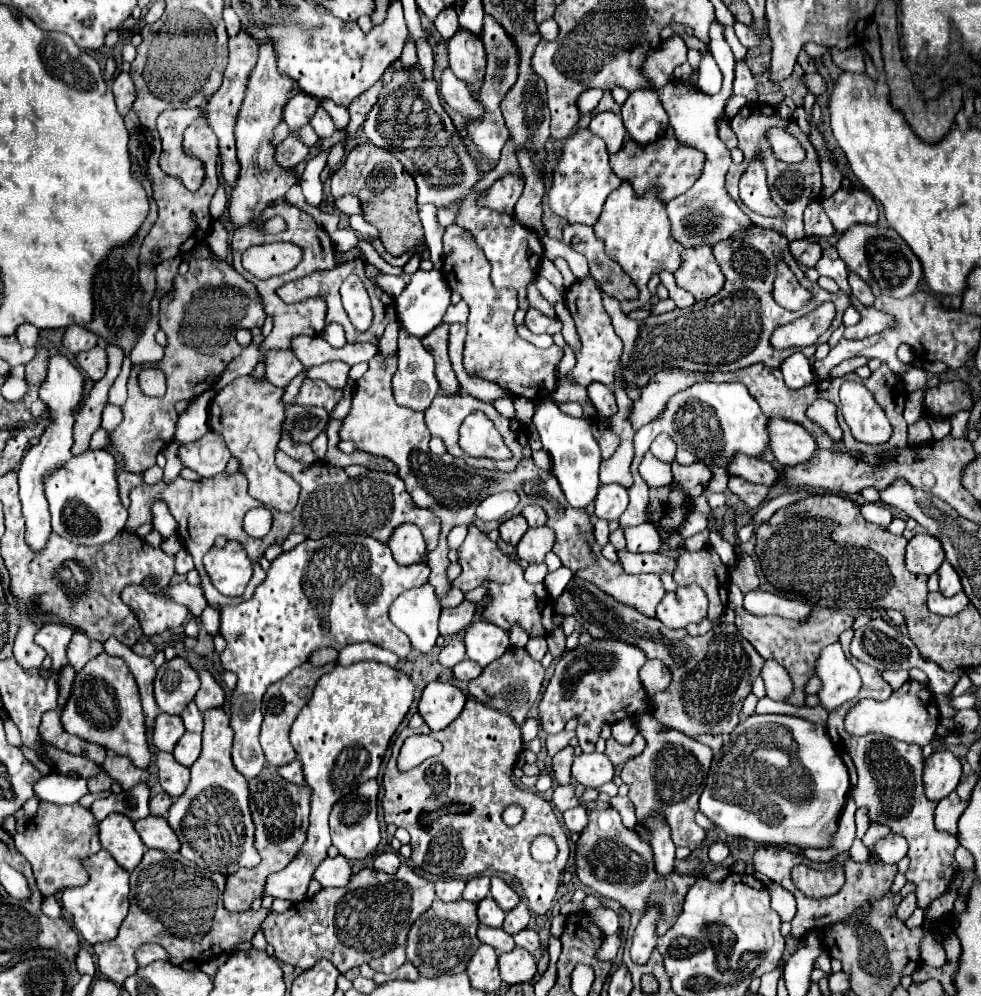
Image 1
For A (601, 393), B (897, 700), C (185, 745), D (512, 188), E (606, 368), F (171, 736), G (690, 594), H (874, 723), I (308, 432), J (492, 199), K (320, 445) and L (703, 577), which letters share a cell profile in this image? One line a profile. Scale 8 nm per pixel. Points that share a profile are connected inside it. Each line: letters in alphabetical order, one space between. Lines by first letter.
A
B H
C
D J
E
F
G
I
K
L

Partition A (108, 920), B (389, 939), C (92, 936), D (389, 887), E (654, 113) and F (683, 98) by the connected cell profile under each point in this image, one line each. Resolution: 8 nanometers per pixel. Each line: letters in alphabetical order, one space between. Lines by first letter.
A C
B D
E
F

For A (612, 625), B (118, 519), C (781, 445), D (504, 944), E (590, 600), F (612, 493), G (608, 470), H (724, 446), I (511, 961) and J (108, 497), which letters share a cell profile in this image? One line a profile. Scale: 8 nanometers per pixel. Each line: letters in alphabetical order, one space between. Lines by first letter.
A E
B J
C
D
F
G
H
I

